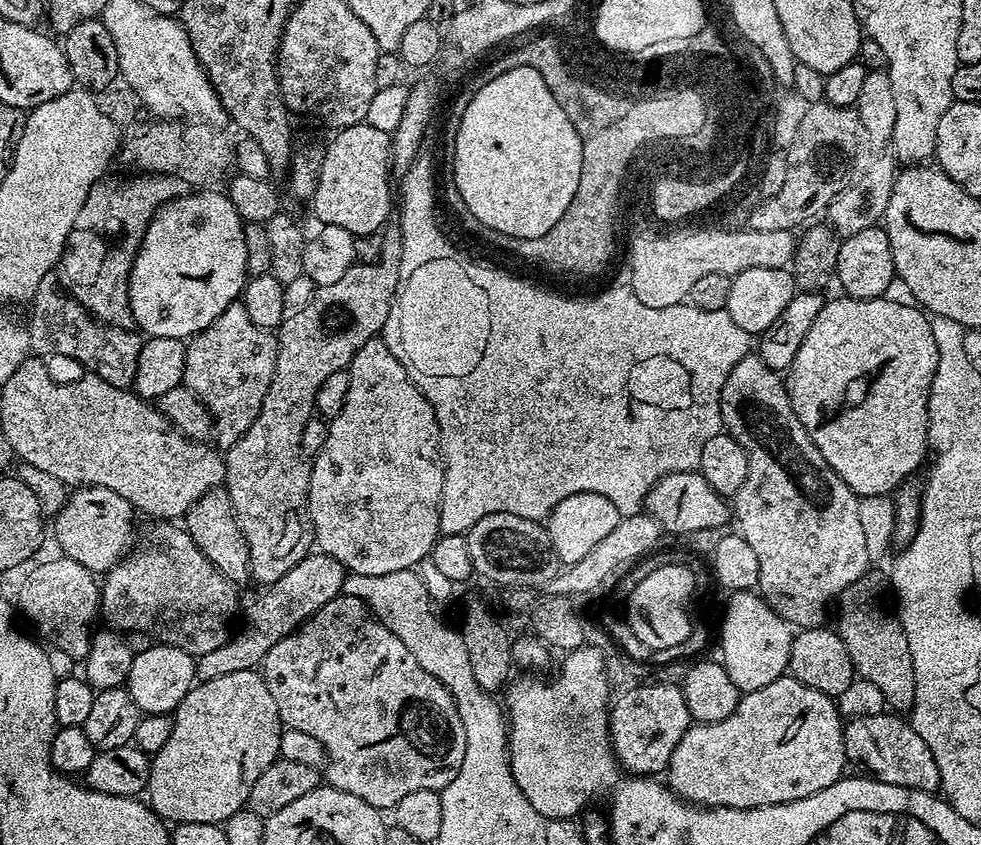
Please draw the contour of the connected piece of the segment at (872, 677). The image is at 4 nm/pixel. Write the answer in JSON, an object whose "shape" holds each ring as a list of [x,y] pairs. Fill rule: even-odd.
{"shape":[[[869,570],[862,578],[850,586],[838,598],[840,604],[840,625],[838,631],[841,638],[846,642],[846,650],[850,654],[855,675],[862,680],[874,682],[878,690],[882,690],[882,698],[885,705],[893,713],[911,713],[914,702],[914,658],[910,658],[910,642],[906,642],[906,634],[900,625],[899,615],[890,599],[890,584],[880,572]]]}

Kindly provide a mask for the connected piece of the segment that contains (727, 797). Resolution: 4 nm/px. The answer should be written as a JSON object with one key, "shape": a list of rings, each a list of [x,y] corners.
{"shape":[[[785,674],[770,682],[770,686],[762,686],[762,690],[743,693],[730,718],[713,724],[693,723],[670,758],[666,780],[681,800],[706,808],[765,808],[771,804],[789,804],[791,800],[826,790],[826,786],[845,775],[844,727],[833,697],[810,690],[810,686]]]}

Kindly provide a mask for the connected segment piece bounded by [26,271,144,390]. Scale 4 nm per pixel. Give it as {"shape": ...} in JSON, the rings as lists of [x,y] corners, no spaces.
{"shape":[[[55,271],[47,272],[38,282],[30,307],[32,317],[26,321],[28,343],[37,357],[65,356],[68,360],[77,360],[84,367],[81,369],[110,382],[110,386],[125,390],[132,388],[132,379],[138,366],[138,354],[144,345],[139,331],[103,324],[101,320],[97,320],[76,299],[69,296],[67,290],[61,286]]]}

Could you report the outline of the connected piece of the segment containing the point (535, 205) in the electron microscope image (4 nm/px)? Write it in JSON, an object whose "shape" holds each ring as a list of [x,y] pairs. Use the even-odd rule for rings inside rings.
{"shape":[[[518,66],[517,68],[505,68],[495,74],[497,76],[490,77],[484,85],[481,83],[477,87],[474,98],[470,98],[470,102],[466,106],[466,114],[462,114],[460,124],[454,130],[453,178],[456,181],[458,192],[462,196],[462,201],[466,202],[467,209],[474,214],[475,218],[478,218],[479,222],[492,224],[492,228],[500,228],[500,232],[512,232],[512,236],[540,236],[540,232],[544,232],[544,228],[548,228],[548,224],[555,224],[560,220],[561,213],[568,208],[568,195],[572,192],[574,177],[582,174],[581,144],[575,144],[579,139],[578,132],[562,107],[558,106],[554,94],[550,94],[550,86],[546,86],[546,82],[538,70],[534,70],[530,66]]]}

